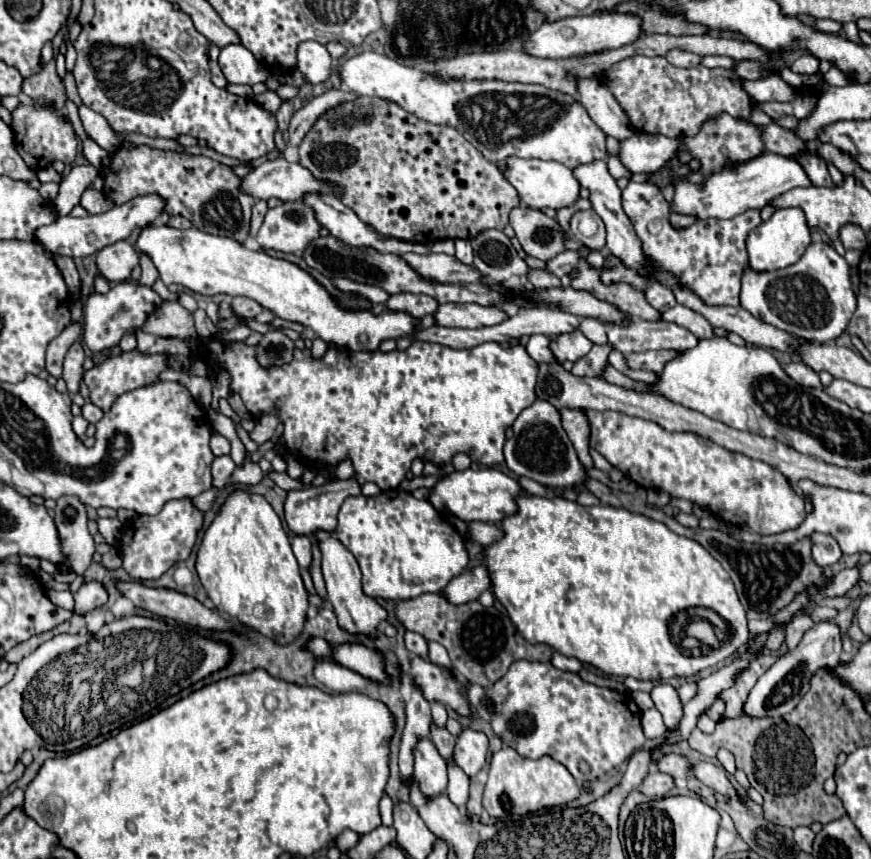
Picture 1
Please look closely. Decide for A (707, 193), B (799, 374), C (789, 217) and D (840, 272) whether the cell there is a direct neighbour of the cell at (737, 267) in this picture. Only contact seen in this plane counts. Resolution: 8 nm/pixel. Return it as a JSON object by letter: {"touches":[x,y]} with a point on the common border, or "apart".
{"A":{"touches":[728,218]},"B":"apart","C":{"touches":[745,243]},"D":{"touches":[740,286]}}

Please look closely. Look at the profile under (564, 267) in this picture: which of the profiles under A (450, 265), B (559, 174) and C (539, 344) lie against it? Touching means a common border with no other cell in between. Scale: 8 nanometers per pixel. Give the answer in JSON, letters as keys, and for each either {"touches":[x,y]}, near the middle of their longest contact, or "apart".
{"A":"apart","B":"apart","C":"apart"}

